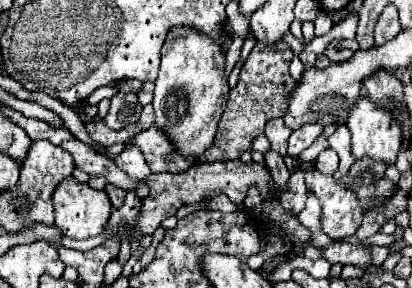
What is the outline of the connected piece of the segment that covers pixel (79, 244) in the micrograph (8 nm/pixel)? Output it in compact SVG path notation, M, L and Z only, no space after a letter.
M106 225L103 233L101 233L101 235L98 235L97 237L91 237L85 240L75 240L64 236L63 241L61 241L61 245L63 247L67 247L68 249L88 251L101 245L103 242L106 241L107 237L108 237L108 233L107 233L107 225Z

